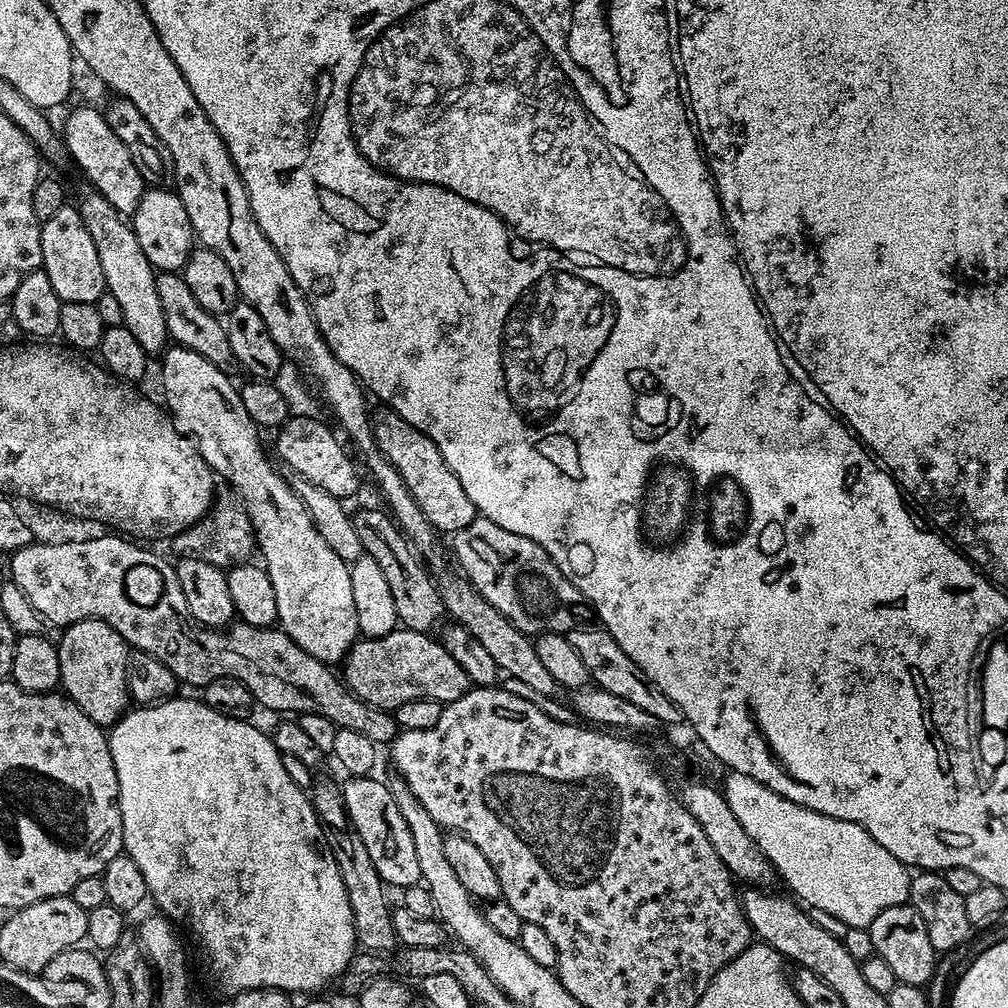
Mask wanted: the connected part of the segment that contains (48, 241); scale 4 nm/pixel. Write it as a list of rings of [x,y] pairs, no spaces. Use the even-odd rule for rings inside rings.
[[[65,206],[40,226],[42,242],[42,270],[54,286],[61,302],[86,302],[95,304],[105,292],[102,262],[98,262],[98,250],[94,250],[94,238],[86,230],[86,222],[79,207]]]

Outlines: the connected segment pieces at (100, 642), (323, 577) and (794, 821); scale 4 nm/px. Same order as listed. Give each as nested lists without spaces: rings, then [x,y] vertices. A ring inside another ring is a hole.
[[[79,620],[63,629],[64,637],[58,640],[58,654],[61,668],[60,684],[69,700],[72,700],[98,725],[111,726],[129,711],[130,697],[126,670],[130,655],[129,645],[106,622],[101,620]]]
[[[259,431],[252,434],[252,476],[244,480],[244,488],[240,488],[238,480],[234,478],[234,472],[224,472],[224,470],[214,470],[215,475],[231,491],[242,490],[239,498],[246,498],[244,506],[246,514],[252,523],[252,532],[256,536],[256,548],[262,567],[268,571],[270,582],[274,586],[274,598],[278,598],[278,614],[276,615],[279,627],[292,641],[306,654],[318,658],[323,664],[336,666],[347,657],[348,651],[358,639],[359,626],[358,614],[355,612],[353,591],[351,590],[351,570],[349,561],[338,558],[330,546],[322,539],[322,534],[314,526],[306,506],[294,494],[294,490],[288,485],[287,479],[283,475],[276,473],[274,465],[268,461],[268,456],[264,453],[262,436]]]
[[[729,771],[727,775],[728,777],[724,780],[724,786],[722,785],[722,793],[726,802],[730,806],[730,810],[734,812],[735,817],[741,822],[742,829],[746,834],[748,834],[757,846],[761,848],[762,854],[764,854],[772,864],[772,867],[778,873],[779,878],[781,876],[781,878],[797,892],[795,895],[799,897],[805,905],[813,904],[818,911],[825,912],[828,916],[837,916],[842,923],[849,924],[852,928],[860,928],[860,930],[864,930],[867,929],[868,925],[874,922],[874,918],[878,918],[878,914],[882,914],[882,910],[886,910],[890,906],[909,903],[912,890],[912,876],[910,875],[909,869],[898,858],[894,858],[894,854],[890,854],[890,850],[886,850],[881,846],[869,832],[862,830],[862,826],[858,826],[854,822],[846,822],[845,820],[839,820],[838,818],[830,818],[826,814],[818,814],[809,808],[803,808],[801,804],[795,804],[786,798],[782,798],[777,792],[770,790],[766,786],[762,786],[762,782],[758,782],[746,774],[738,774],[737,772]]]

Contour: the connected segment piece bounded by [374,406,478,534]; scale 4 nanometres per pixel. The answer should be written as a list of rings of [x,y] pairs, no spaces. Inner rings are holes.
[[[384,406],[381,409],[381,412],[377,416],[375,413],[374,416],[376,451],[389,460],[394,470],[398,470],[406,490],[410,490],[414,502],[418,502],[418,510],[426,514],[437,533],[455,534],[458,530],[470,526],[470,522],[478,515],[476,507],[474,502],[470,502],[466,490],[462,490],[462,482],[458,482],[454,470],[446,466],[446,458],[442,458],[438,446],[434,446],[429,436],[410,426],[406,418],[402,418],[391,408]]]

